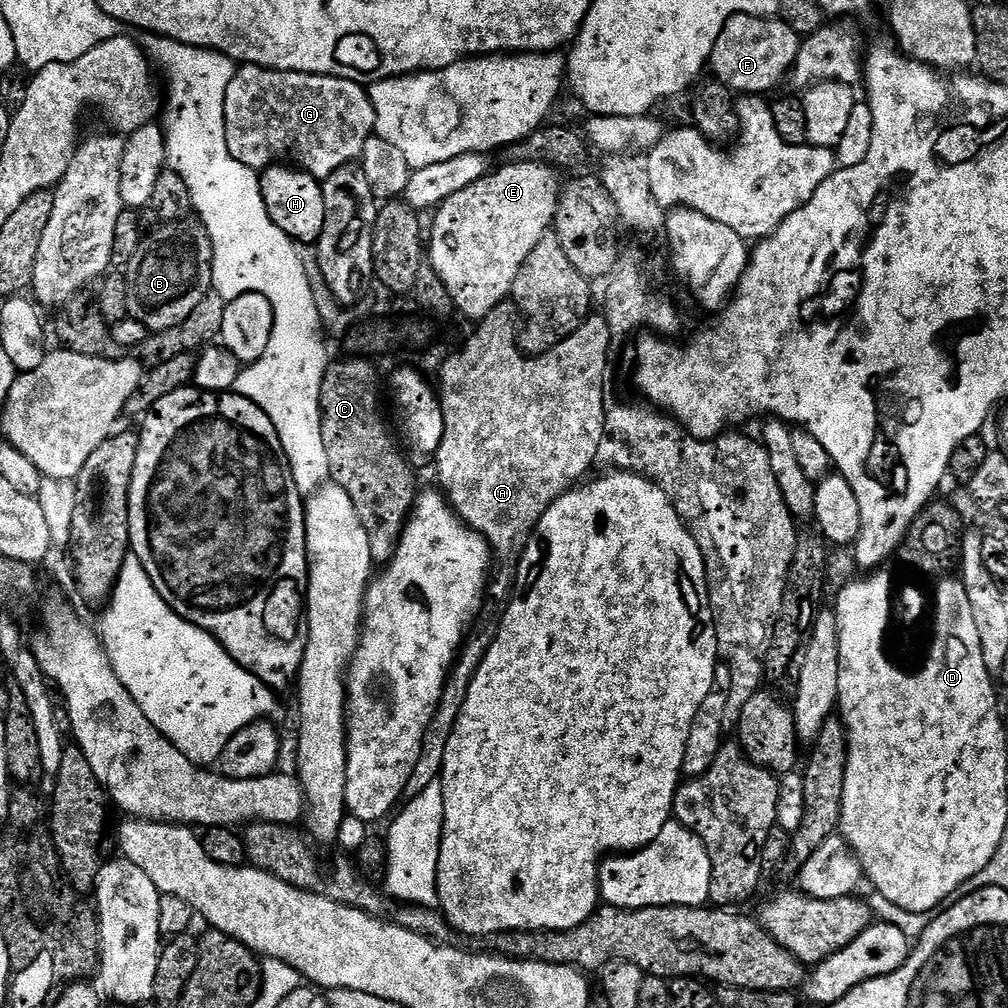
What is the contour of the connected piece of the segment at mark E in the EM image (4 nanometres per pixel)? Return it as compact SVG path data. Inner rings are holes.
M522 162L497 167L478 182L450 194L435 209L432 220L432 237L426 240L426 260L432 264L438 278L446 286L455 304L455 311L461 316L469 316L473 322L483 320L499 304L505 303L512 295L514 278L518 270L530 258L534 246L542 237L549 235L556 219L556 204L560 200L561 181L556 181L557 173L544 162Z

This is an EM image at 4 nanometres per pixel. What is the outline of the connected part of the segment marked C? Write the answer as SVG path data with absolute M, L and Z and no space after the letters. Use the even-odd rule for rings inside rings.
M333 359L322 378L322 442L326 446L331 479L350 496L370 540L373 561L387 562L400 543L400 535L416 503L416 476L408 465L409 457L400 453L384 425L384 416L380 413L380 376L371 364L373 361L345 359Z

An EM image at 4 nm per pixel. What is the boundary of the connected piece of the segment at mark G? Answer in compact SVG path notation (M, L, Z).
M245 64L237 67L236 77L230 82L230 90L226 90L226 146L230 146L230 154L242 162L242 166L253 170L263 170L281 162L291 162L302 172L308 172L315 180L323 181L334 170L355 165L364 153L366 142L376 130L376 111L372 105L369 89L353 80L343 80L341 76L323 76L309 72L279 72L273 68L260 68L257 64Z

